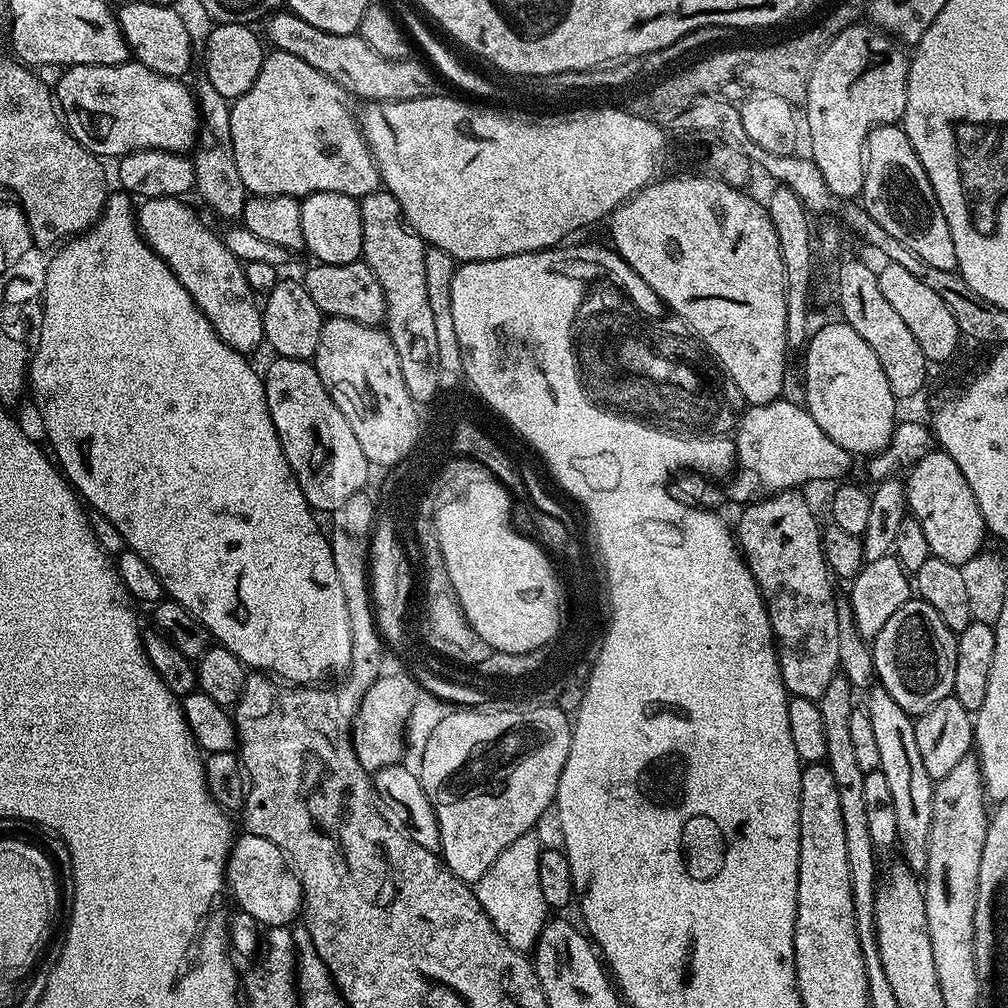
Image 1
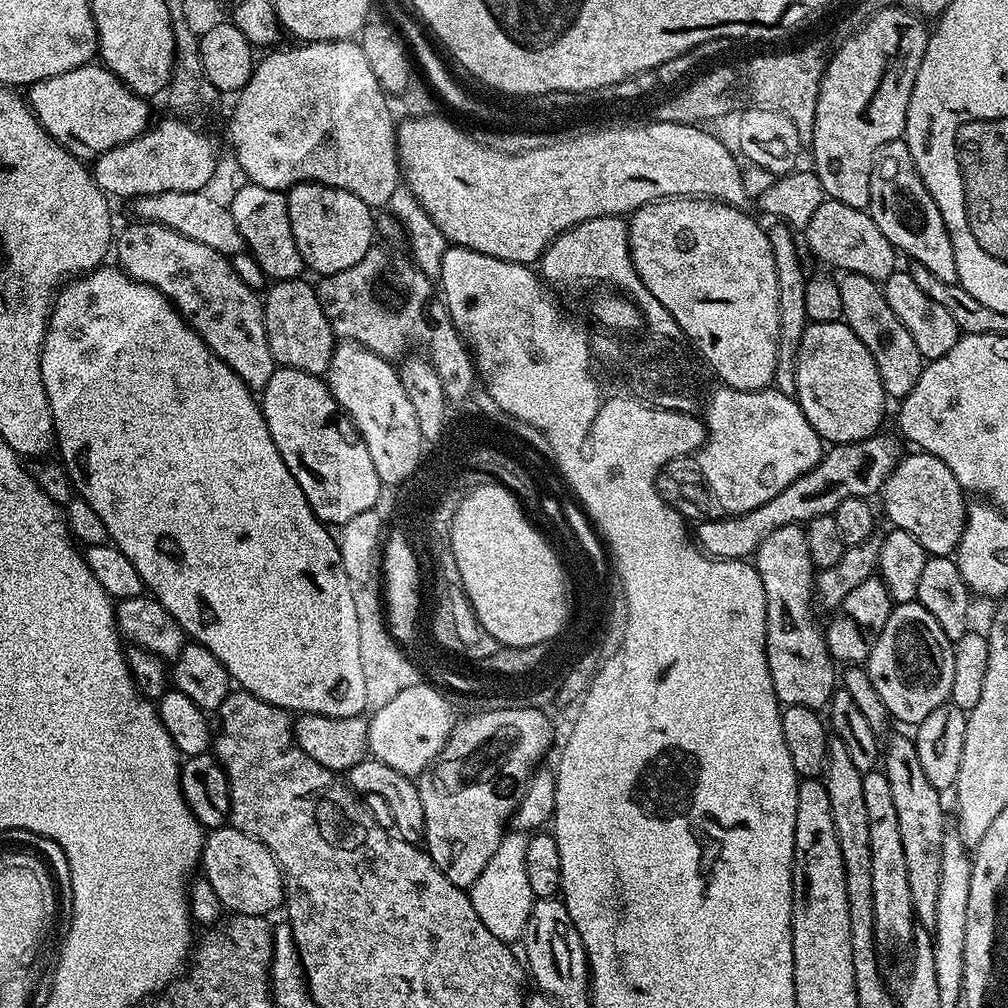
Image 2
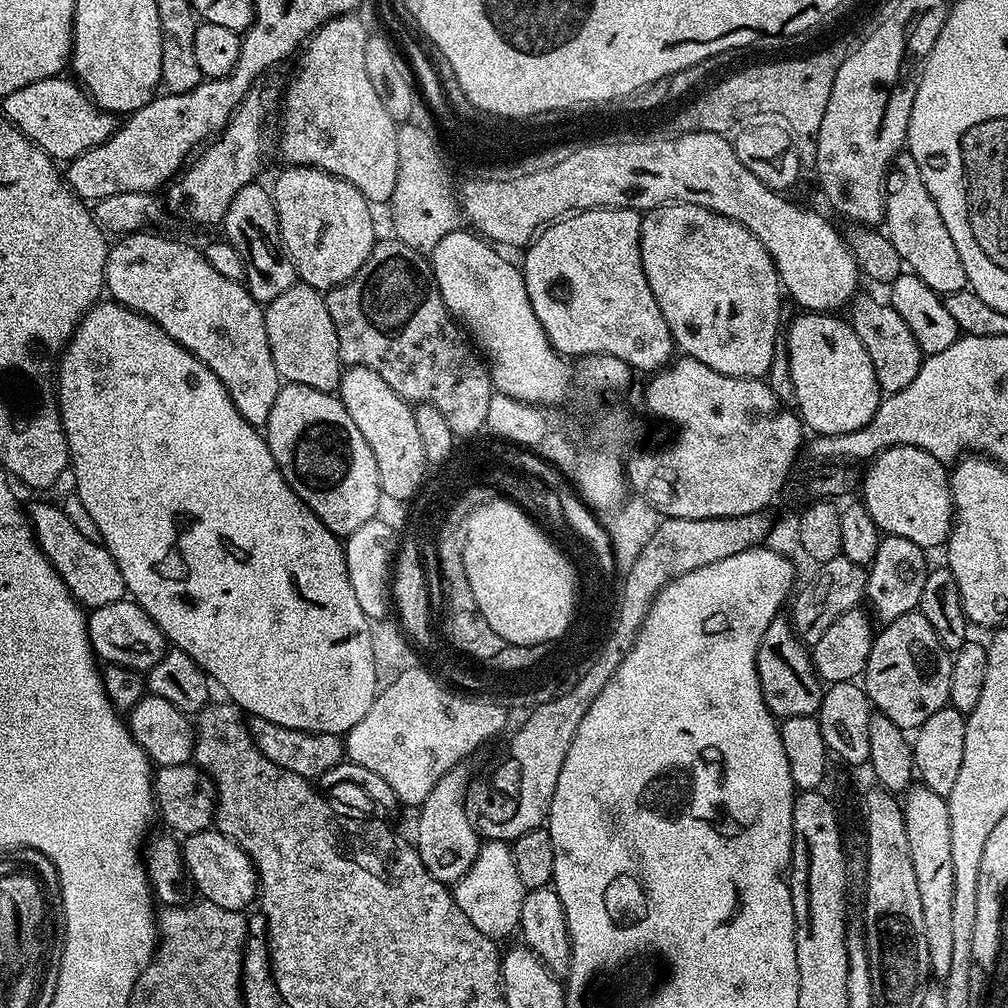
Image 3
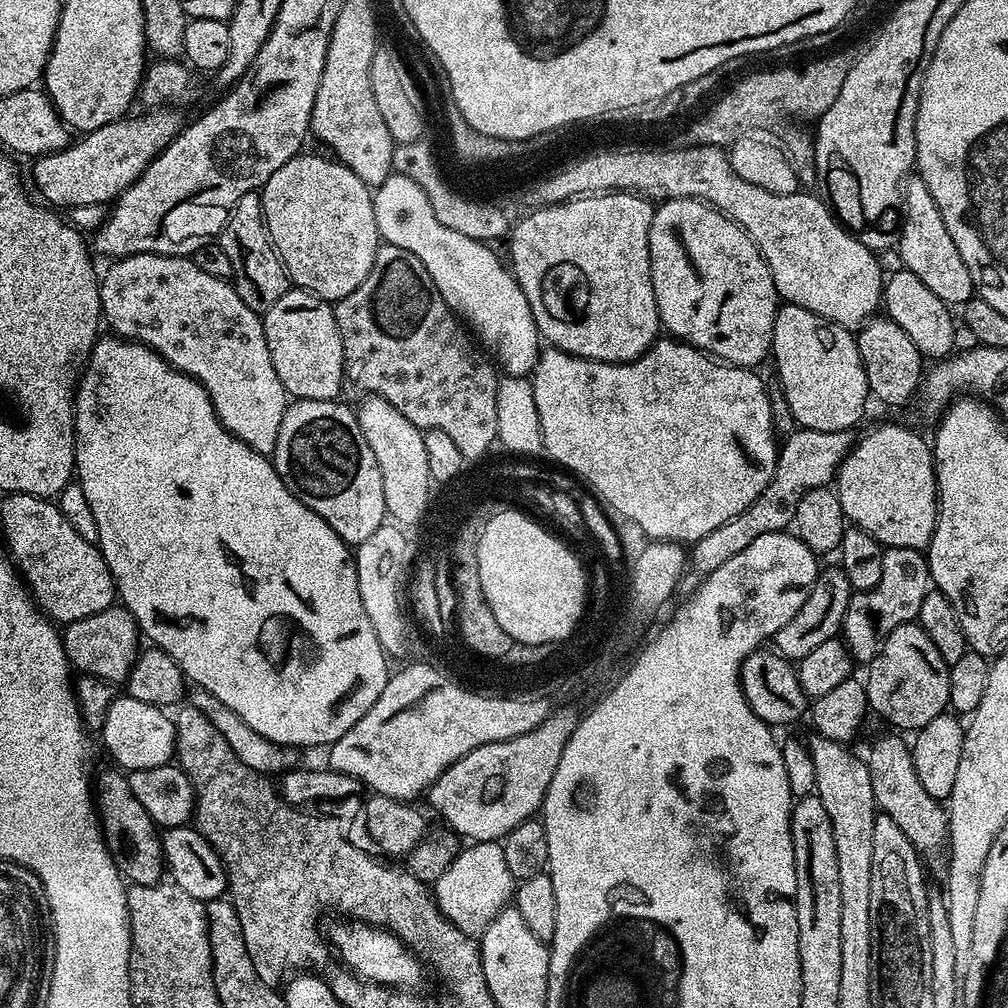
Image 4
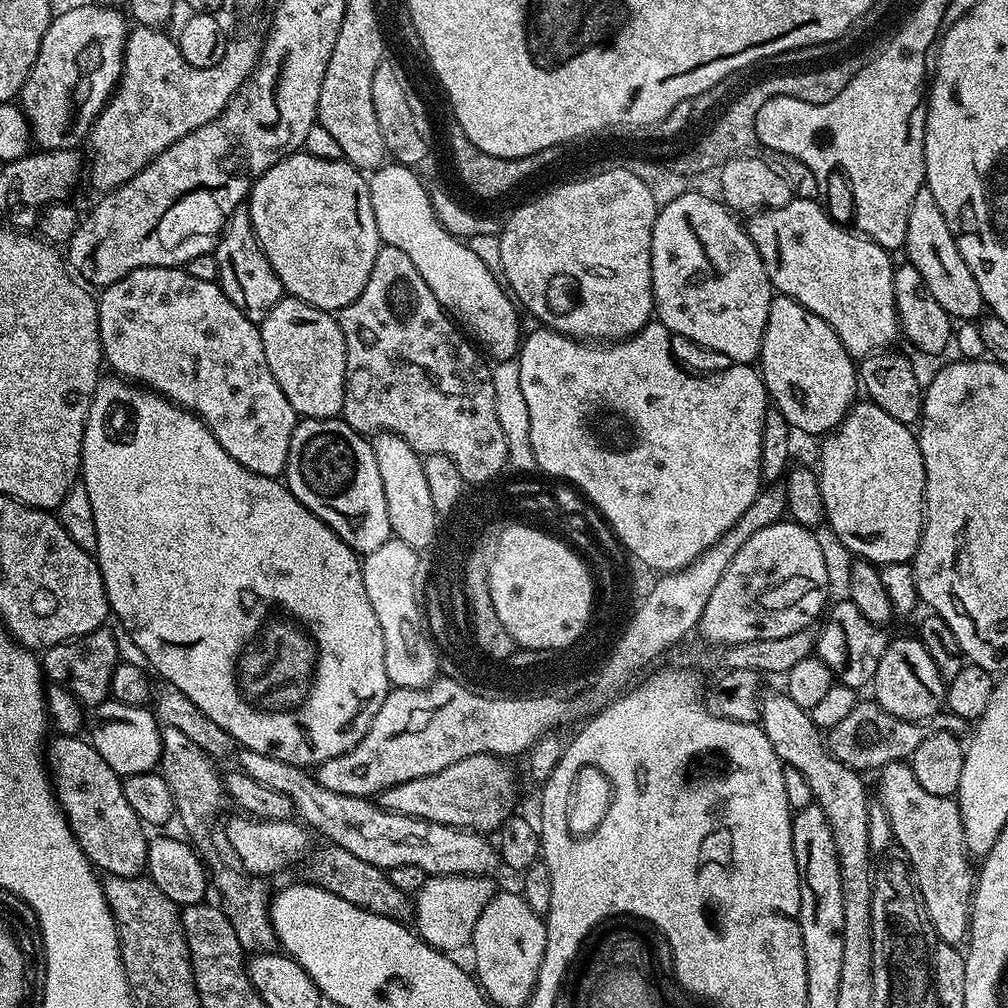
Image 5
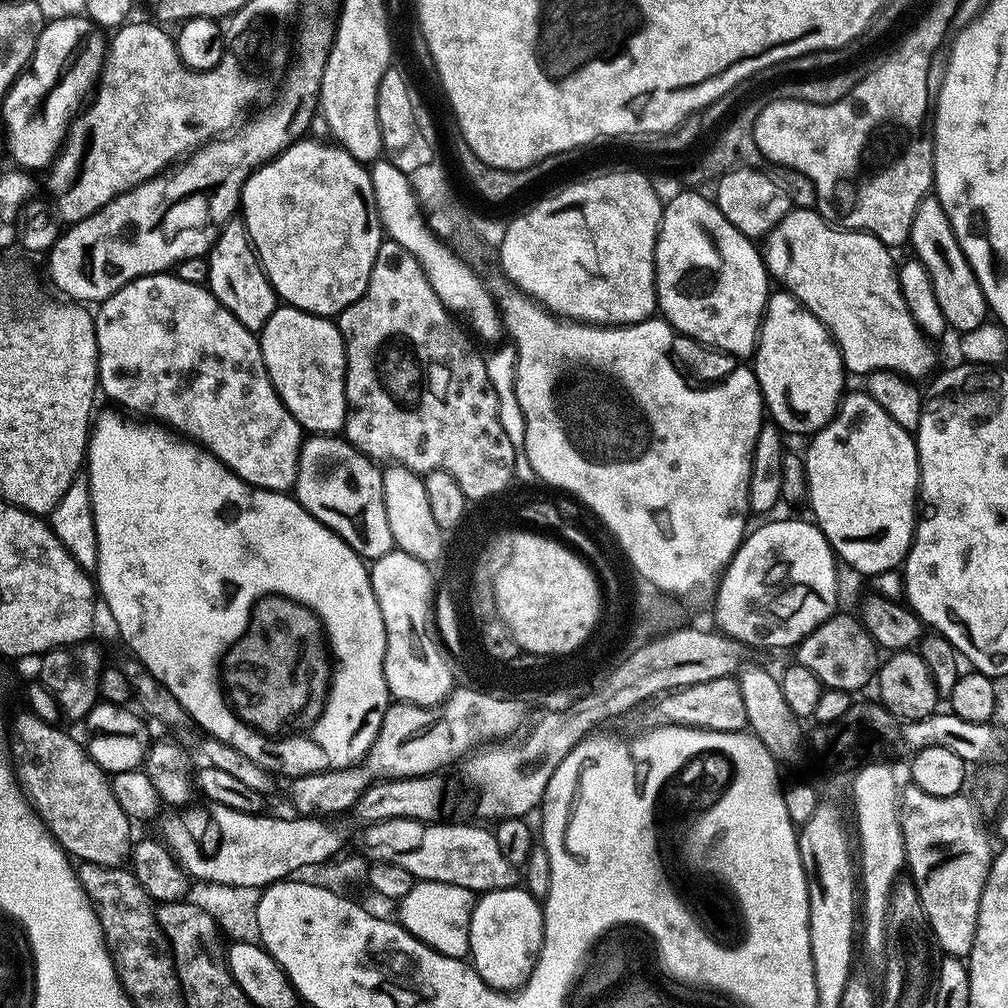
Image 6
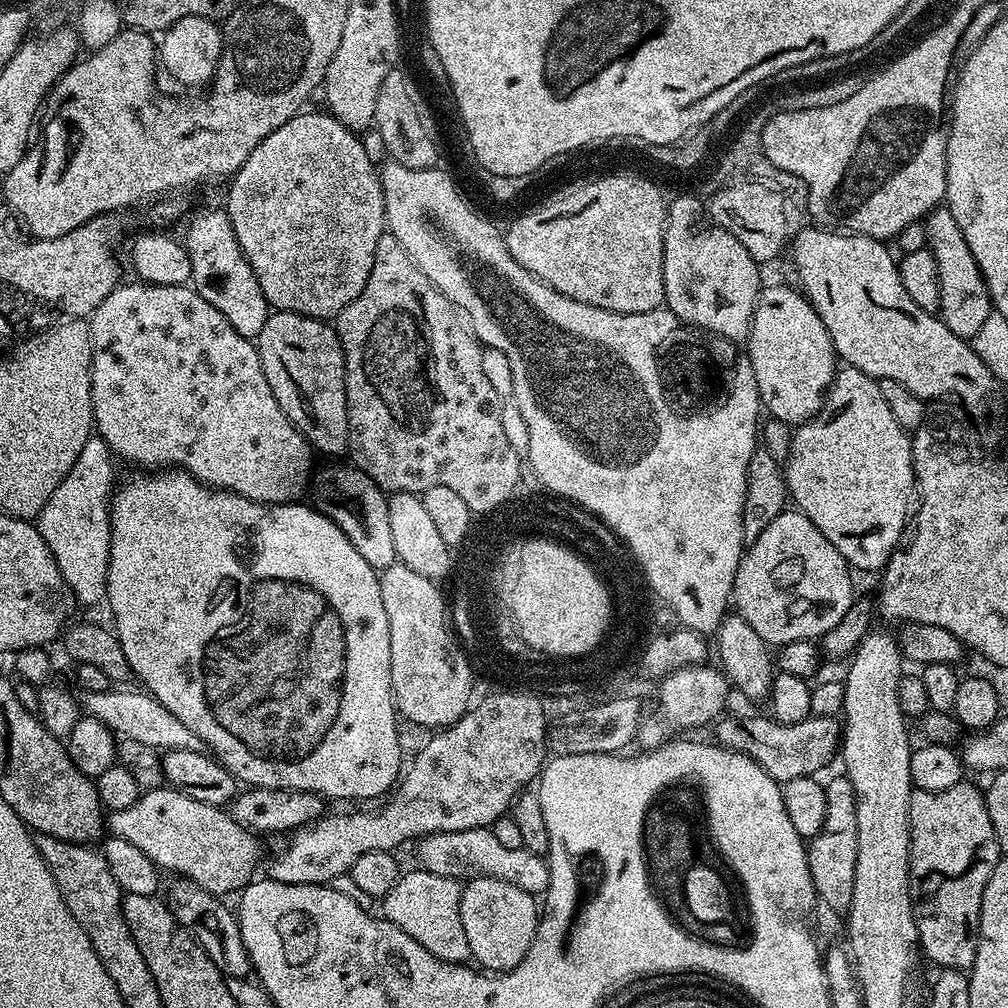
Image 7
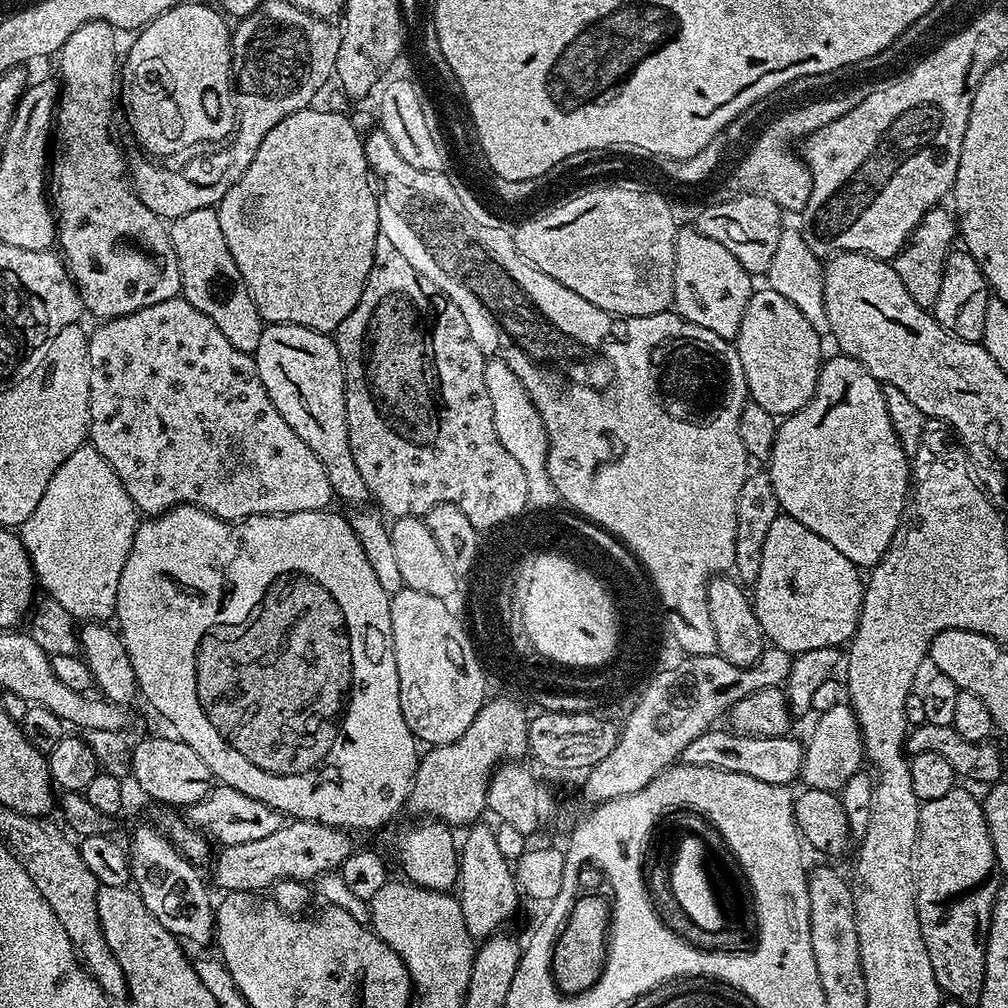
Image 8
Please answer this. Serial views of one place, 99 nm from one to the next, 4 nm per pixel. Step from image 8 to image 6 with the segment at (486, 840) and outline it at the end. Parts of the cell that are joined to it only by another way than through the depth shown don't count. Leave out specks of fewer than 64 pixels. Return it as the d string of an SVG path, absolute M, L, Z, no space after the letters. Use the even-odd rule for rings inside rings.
M523 887L485 892L472 905L470 963L490 988L515 990L528 981L544 941L541 901Z

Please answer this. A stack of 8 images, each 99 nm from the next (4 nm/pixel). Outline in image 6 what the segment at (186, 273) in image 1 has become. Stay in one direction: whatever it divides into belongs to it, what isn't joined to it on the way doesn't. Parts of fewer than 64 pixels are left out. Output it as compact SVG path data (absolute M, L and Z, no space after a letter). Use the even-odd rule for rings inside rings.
M171 271L155 272L149 276L139 276L131 280L126 286L122 286L110 298L99 301L95 309L96 341L98 342L98 388L113 400L117 409L131 414L136 418L147 418L152 422L159 422L167 426L173 433L187 438L204 448L211 456L221 461L234 475L242 478L245 484L253 484L255 488L265 488L271 492L288 492L295 489L296 475L298 474L298 462L300 458L300 446L302 443L302 429L300 423L286 410L280 395L274 390L270 382L270 374L266 370L266 362L262 362L262 350L257 333L246 330L218 298L208 291L207 287L194 282L182 282Z

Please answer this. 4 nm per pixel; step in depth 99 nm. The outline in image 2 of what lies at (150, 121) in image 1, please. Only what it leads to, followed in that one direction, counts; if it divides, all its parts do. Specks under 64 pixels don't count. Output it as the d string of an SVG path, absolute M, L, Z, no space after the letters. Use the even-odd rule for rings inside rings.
M99 63L46 78L27 89L26 99L36 120L67 152L88 162L119 144L138 138L150 126L149 101L134 94Z

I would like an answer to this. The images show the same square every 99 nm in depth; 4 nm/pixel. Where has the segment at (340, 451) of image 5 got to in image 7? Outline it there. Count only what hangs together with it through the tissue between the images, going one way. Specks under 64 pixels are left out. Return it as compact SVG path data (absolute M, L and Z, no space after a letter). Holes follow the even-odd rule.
M344 462L333 463L336 464L333 468L324 468L321 472L319 469L314 480L315 507L340 527L342 534L350 538L354 550L358 550L372 568L388 568L397 563L394 538L390 535L388 496L360 468L340 463Z

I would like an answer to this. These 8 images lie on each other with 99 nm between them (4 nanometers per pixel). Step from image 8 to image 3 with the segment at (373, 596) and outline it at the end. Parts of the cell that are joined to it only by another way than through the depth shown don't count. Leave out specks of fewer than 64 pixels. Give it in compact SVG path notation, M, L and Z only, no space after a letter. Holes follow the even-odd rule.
M111 298L91 305L83 313L83 316L84 327L83 324L77 325L74 338L77 341L84 340L84 344L73 343L70 350L61 352L58 357L58 403L60 406L60 417L62 418L62 426L66 434L66 442L68 443L70 476L76 479L74 495L80 499L82 506L86 506L86 510L94 518L94 522L100 531L100 543L107 548L108 553L114 558L114 562L118 562L118 570L122 570L122 578L124 579L127 595L135 600L138 606L142 606L142 610L146 610L146 614L150 614L150 618L162 630L165 641L172 648L180 648L186 654L190 654L190 658L194 658L194 662L201 670L211 677L215 683L217 680L224 687L224 692L228 695L225 697L229 701L234 702L236 707L247 713L249 717L265 720L266 722L274 722L278 726L289 728L290 730L325 732L335 736L347 734L351 728L358 726L358 722L362 722L362 718L366 718L366 710L370 710L370 706L375 702L378 695L378 685L376 683L374 655L370 642L371 626L366 612L362 610L362 606L358 606L358 597L354 595L354 586L350 586L350 574L346 570L346 558L344 557L344 546L341 537L334 535L317 518L314 510L310 510L310 506L306 506L306 502L302 502L302 498L298 498L298 494L294 494L292 487L284 480L284 475L278 466L278 462L274 462L274 454L270 454L270 446L267 439L262 435L261 429L257 425L246 422L246 418L242 418L242 414L238 414L238 410L234 406L226 386L222 386L218 374L214 374L214 370L210 370L210 366L206 366L194 354L190 354L190 350L186 350L181 344L174 342L174 338L170 338L170 334L166 334L166 330L162 330L162 326L158 326L150 318L146 318L126 306L116 303Z

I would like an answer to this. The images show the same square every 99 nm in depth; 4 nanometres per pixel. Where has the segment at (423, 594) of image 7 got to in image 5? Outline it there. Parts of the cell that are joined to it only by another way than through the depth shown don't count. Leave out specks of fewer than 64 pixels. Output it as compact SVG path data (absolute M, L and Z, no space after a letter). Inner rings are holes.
M393 538L382 542L378 550L367 553L362 560L366 598L370 598L370 606L374 606L374 614L378 617L378 626L382 626L386 674L392 688L424 688L438 676L438 656L434 651L434 640L422 615L422 596L416 593L416 575L420 572L420 560L416 556L419 556L417 549Z

